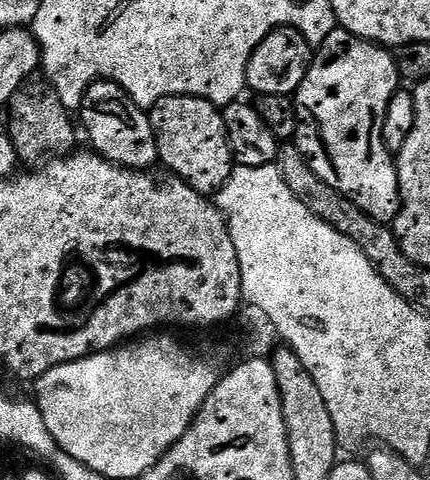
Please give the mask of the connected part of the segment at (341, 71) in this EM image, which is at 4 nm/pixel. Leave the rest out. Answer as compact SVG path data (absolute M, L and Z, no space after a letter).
M337 29L332 32L321 47L314 51L308 73L296 93L296 102L318 122L330 167L334 170L336 186L344 195L353 198L354 203L364 213L368 213L377 223L393 224L402 206L402 195L398 192L398 168L395 156L386 148L382 136L384 117L392 97L400 89L400 76L395 56L387 48L370 43L367 39Z

